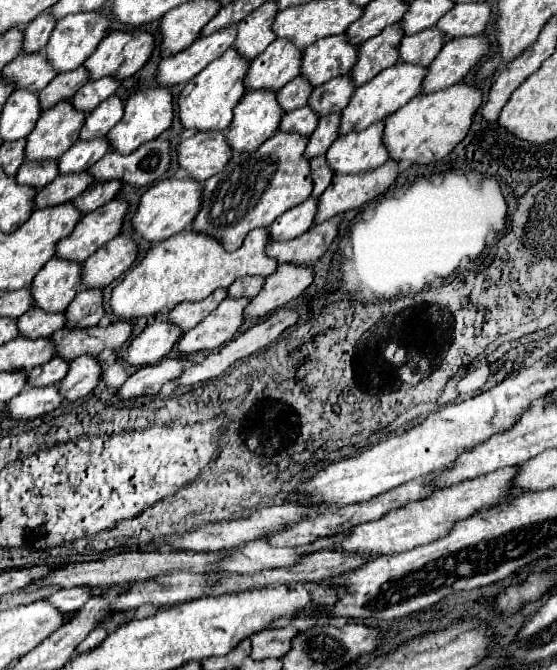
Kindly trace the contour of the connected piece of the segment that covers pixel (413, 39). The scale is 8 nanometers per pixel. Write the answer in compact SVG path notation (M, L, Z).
M426 28L418 34L404 36L400 44L400 62L428 66L442 50L446 36L438 28Z

